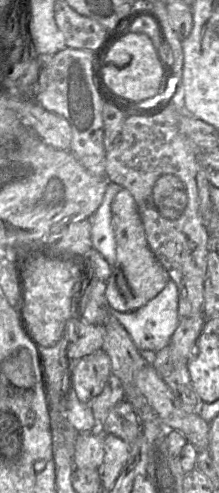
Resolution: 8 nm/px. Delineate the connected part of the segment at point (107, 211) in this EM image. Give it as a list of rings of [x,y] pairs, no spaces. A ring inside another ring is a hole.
[[[108,181],[102,202],[90,217],[92,247],[111,266],[116,259],[116,242],[112,224],[111,202],[121,189],[120,185]]]

